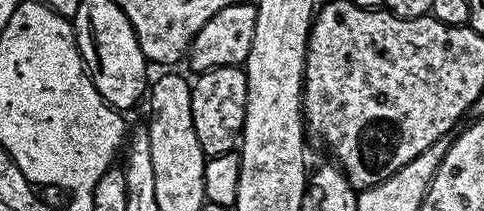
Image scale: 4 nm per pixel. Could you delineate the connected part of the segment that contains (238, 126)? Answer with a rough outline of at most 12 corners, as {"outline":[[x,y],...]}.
{"outline":[[224,66],[193,81],[192,126],[206,157],[235,151],[246,74]]}

